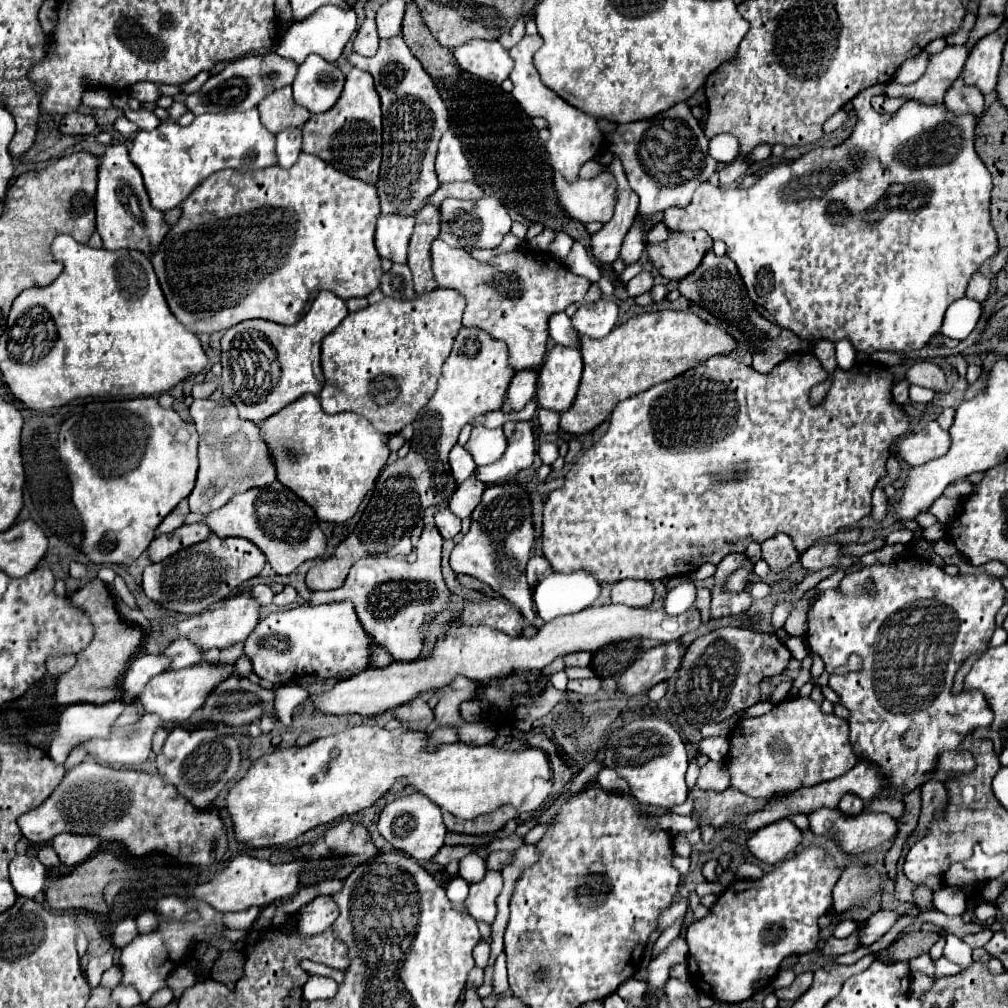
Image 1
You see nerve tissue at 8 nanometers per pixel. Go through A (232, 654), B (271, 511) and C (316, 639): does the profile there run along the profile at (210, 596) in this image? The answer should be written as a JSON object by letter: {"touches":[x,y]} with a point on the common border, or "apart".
{"A":"apart","B":{"touches":[247,540]},"C":"apart"}

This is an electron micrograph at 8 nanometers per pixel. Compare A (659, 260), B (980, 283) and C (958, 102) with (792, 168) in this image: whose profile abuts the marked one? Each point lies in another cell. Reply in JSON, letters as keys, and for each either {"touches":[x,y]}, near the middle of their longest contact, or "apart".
{"A":{"touches":[694,230]},"B":{"touches":[968,281]},"C":{"touches":[960,114]}}

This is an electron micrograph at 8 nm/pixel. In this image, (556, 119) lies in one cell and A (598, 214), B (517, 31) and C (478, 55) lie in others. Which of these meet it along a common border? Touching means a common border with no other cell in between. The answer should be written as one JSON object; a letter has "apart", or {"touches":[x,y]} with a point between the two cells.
{"A":{"touches":[564,178]},"B":{"touches":[518,42]},"C":{"touches":[513,60]}}

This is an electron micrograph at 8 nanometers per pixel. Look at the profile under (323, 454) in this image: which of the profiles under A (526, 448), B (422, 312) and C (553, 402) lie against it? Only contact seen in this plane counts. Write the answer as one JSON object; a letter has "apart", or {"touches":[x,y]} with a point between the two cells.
{"A":"apart","B":{"touches":[353,412]},"C":"apart"}

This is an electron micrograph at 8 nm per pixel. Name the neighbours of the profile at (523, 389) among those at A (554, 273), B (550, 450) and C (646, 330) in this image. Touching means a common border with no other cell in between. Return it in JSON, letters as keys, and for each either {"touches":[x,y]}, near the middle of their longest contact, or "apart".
{"A":{"touches":[524,372]},"B":"apart","C":"apart"}

